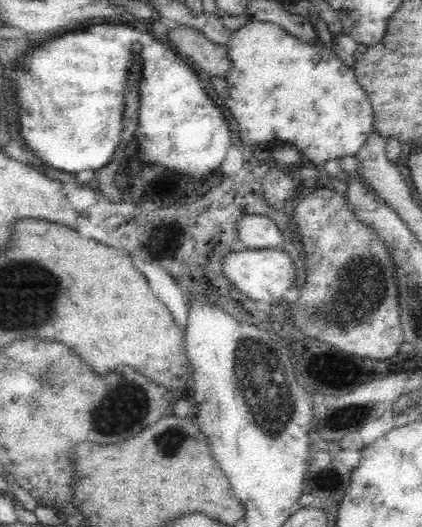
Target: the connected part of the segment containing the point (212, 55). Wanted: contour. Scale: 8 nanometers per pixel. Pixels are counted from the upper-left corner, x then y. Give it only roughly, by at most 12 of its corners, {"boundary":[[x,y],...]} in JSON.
{"boundary":[[177,26],[168,36],[210,78],[227,78],[231,59],[198,30]]}

